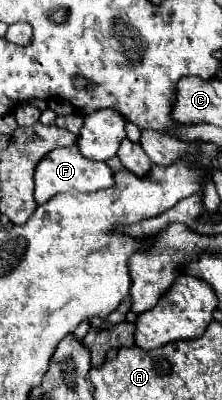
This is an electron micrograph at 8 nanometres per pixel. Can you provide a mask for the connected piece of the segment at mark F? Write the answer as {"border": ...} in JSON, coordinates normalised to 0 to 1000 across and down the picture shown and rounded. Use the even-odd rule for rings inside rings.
{"border":[[[347,365],[230,375],[158,425],[158,500],[176,510],[203,510],[212,500],[230,500],[248,485],[275,485],[275,480],[437,480],[509,465],[518,455],[491,415],[473,405],[392,400],[374,385],[356,385]]]}

